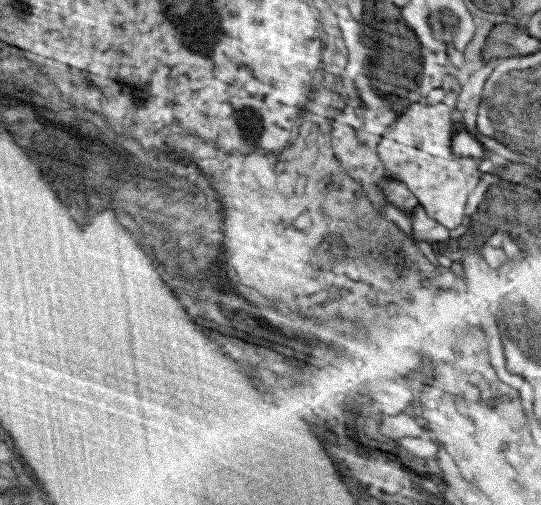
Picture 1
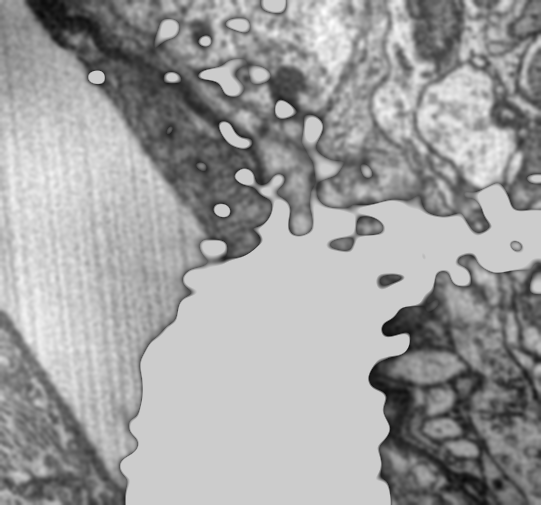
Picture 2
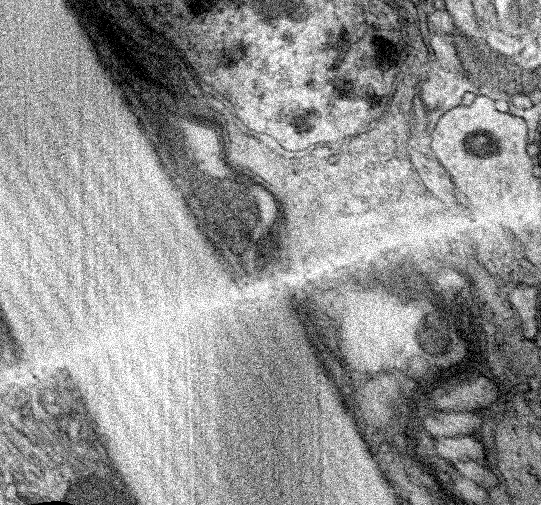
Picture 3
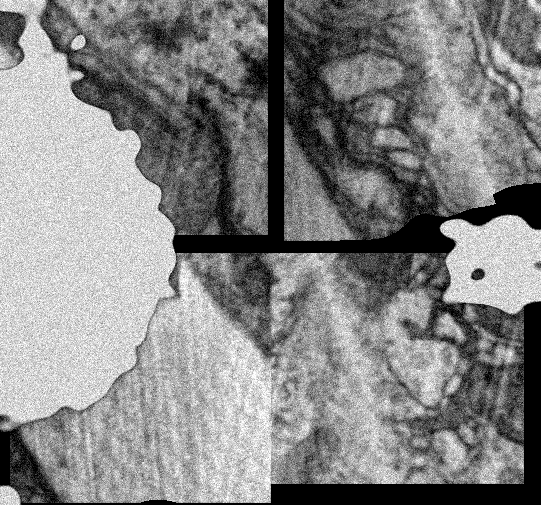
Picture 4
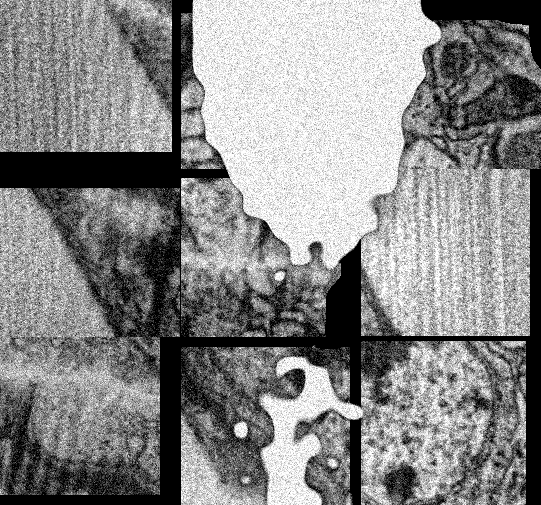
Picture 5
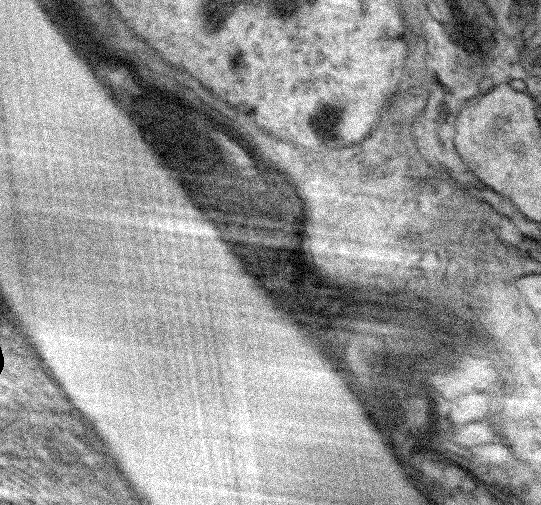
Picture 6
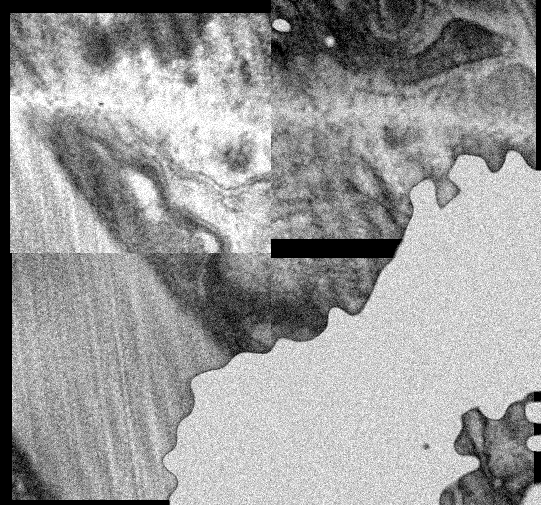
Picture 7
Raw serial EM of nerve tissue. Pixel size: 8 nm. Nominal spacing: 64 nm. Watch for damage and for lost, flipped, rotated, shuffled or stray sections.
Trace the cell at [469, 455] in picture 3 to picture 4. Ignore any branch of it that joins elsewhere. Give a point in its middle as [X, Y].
[385, 137]

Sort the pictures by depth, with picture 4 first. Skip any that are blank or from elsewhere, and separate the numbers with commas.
4, 1, 2, 6, 5, 7, 3

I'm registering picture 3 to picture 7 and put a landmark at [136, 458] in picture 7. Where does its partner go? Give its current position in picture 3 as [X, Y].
[192, 417]

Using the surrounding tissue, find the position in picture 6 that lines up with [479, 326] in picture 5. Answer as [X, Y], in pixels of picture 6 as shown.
[233, 483]

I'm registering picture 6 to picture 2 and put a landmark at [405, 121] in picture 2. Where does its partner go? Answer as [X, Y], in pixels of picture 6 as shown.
[444, 147]

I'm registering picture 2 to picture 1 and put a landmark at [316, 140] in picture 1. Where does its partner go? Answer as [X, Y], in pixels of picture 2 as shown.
[354, 105]

